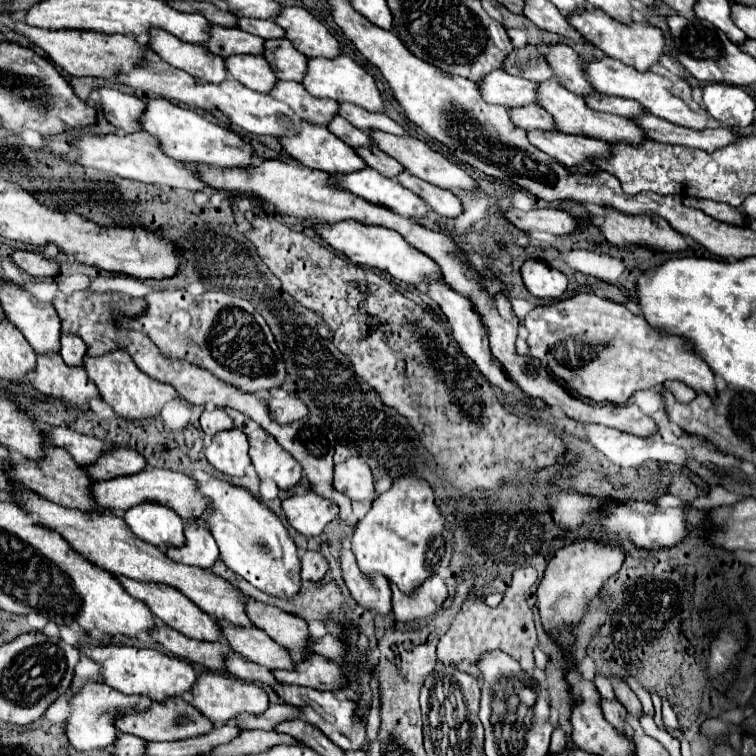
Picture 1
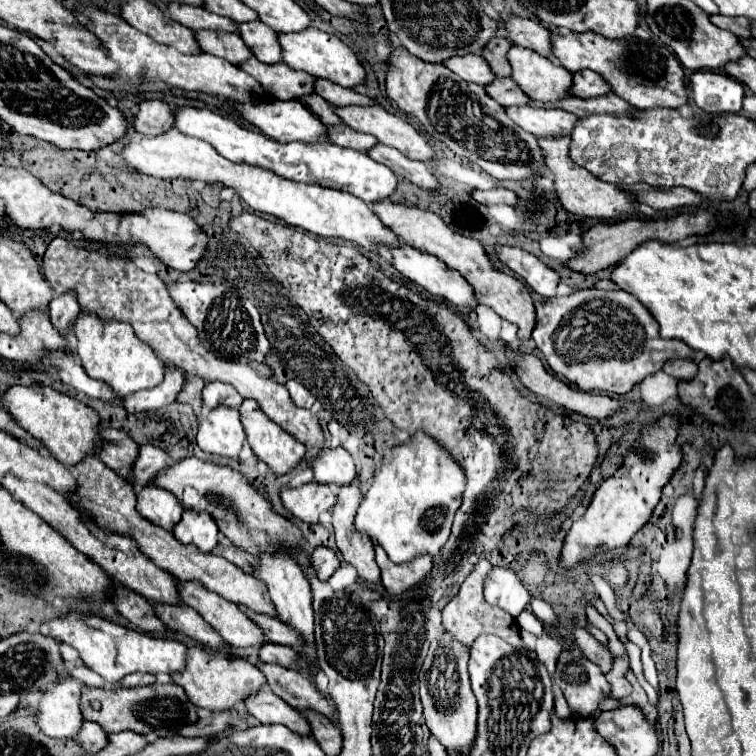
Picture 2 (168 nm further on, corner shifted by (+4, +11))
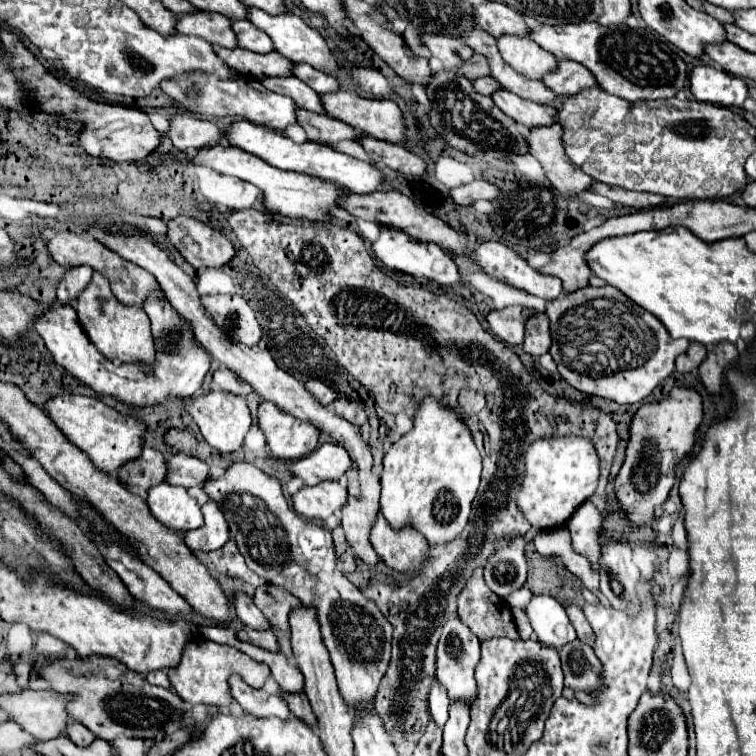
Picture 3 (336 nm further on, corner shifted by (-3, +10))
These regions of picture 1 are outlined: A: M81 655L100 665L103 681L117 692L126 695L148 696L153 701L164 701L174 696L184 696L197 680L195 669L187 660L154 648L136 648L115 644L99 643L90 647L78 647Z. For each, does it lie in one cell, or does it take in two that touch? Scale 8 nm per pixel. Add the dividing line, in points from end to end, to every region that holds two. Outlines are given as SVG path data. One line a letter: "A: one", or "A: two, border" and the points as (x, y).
A: one

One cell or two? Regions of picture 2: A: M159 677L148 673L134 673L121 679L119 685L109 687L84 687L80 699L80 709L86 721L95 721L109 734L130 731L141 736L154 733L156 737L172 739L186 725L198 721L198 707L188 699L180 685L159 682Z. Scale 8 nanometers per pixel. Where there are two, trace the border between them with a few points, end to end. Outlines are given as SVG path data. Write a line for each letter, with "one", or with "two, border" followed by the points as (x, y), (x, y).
A: two, border (157, 681), (142, 686), (126, 687), (118, 685)

